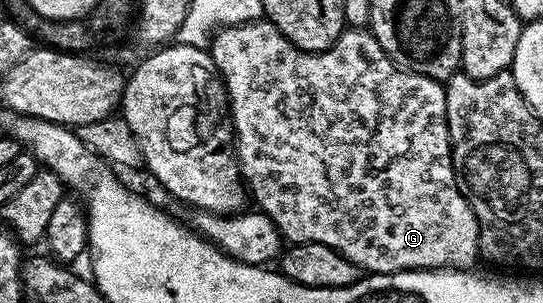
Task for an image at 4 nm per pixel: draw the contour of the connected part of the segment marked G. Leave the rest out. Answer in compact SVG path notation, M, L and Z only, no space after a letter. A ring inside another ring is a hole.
M259 19L257 21L245 21L239 25L227 25L224 29L219 29L214 34L209 46L208 52L210 57L216 63L218 72L222 75L222 83L226 87L226 99L230 103L230 123L234 126L234 148L238 154L238 167L242 171L242 180L246 182L246 188L249 196L252 198L261 212L268 215L268 219L272 219L272 223L276 223L276 227L282 232L283 238L287 242L299 245L300 243L324 243L328 247L332 247L340 255L344 255L344 259L348 259L353 265L358 266L359 270L371 273L397 273L400 269L465 269L469 270L474 260L479 260L478 252L478 220L472 211L472 207L466 202L466 197L458 189L458 180L454 174L454 160L450 154L450 132L446 126L446 87L445 84L436 79L432 79L428 75L420 75L419 73L410 73L406 69L401 69L396 62L390 58L384 51L384 47L380 47L380 43L366 27L347 27L343 29L340 39L336 39L336 43L332 48L324 50L322 53L306 53L303 49L298 49L291 41L279 31L271 21Z

